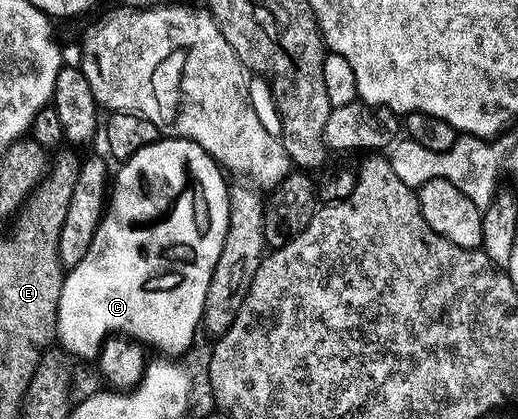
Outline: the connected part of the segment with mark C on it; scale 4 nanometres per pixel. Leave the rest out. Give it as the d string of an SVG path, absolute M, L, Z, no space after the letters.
M168 137L150 143L142 147L130 159L123 162L115 170L114 180L110 185L110 196L106 201L104 216L101 217L98 227L94 231L94 239L90 239L90 247L86 255L76 265L67 270L60 306L58 307L58 319L56 320L56 335L62 348L71 353L73 358L92 357L99 358L100 348L110 335L123 335L133 341L139 341L145 346L153 345L161 349L164 355L180 355L192 345L196 337L196 328L201 328L204 320L204 308L206 307L206 293L210 291L210 279L214 275L214 267L218 263L218 255L222 255L222 243L226 239L228 230L228 190L229 182L224 182L225 170L217 165L216 160L206 152L204 148L193 141L185 141L182 137Z

